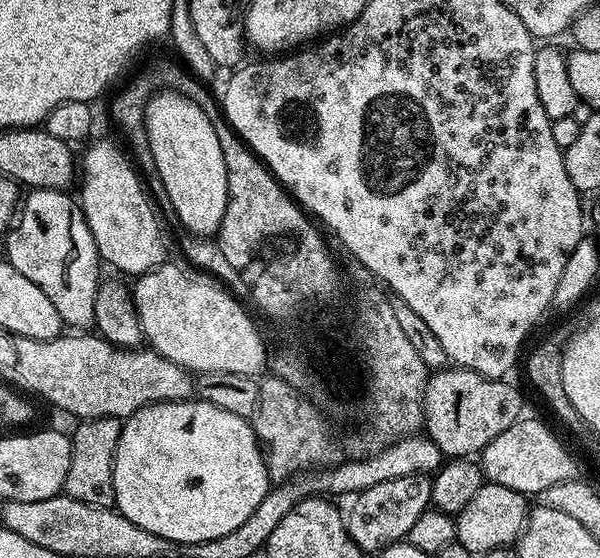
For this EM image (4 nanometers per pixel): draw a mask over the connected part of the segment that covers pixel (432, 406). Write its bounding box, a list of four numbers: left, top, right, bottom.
[423,365,524,456]

